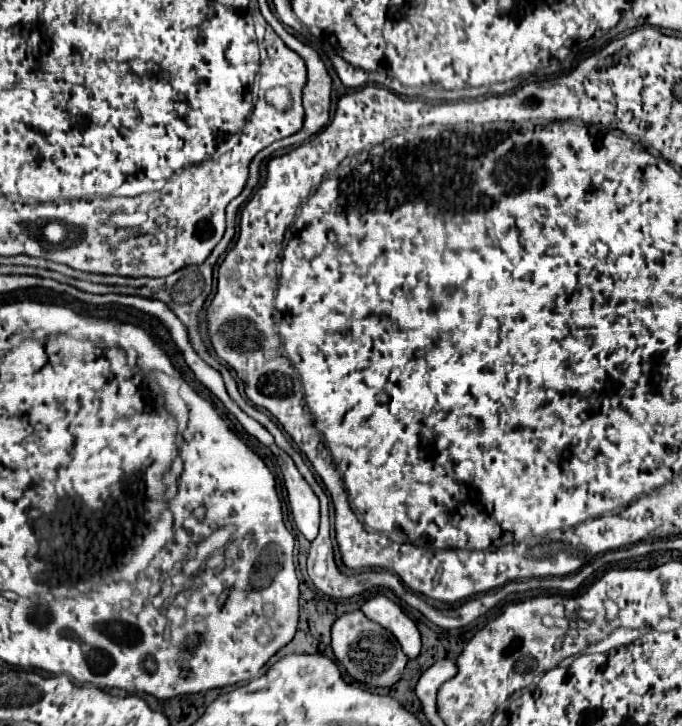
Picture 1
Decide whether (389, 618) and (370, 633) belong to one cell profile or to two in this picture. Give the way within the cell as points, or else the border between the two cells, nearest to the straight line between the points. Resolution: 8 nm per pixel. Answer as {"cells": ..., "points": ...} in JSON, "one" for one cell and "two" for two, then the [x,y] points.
{"cells":"two","points":[[361,608],[368,617],[368,620],[373,620],[376,624],[382,625],[388,632],[392,633],[392,636],[399,640],[403,651],[410,659]]}

